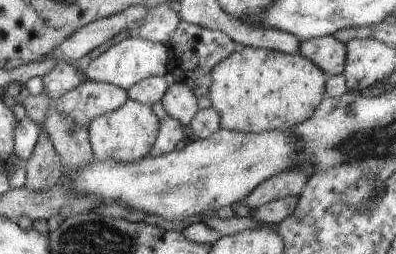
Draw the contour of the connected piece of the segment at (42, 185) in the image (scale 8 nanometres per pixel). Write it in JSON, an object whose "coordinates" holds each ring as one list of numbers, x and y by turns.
{"coordinates":[[38,129,38,139,26,161,22,162,25,168,25,184,27,190,45,192,57,185,62,175,62,166,59,156,55,152,52,140,44,129]]}

